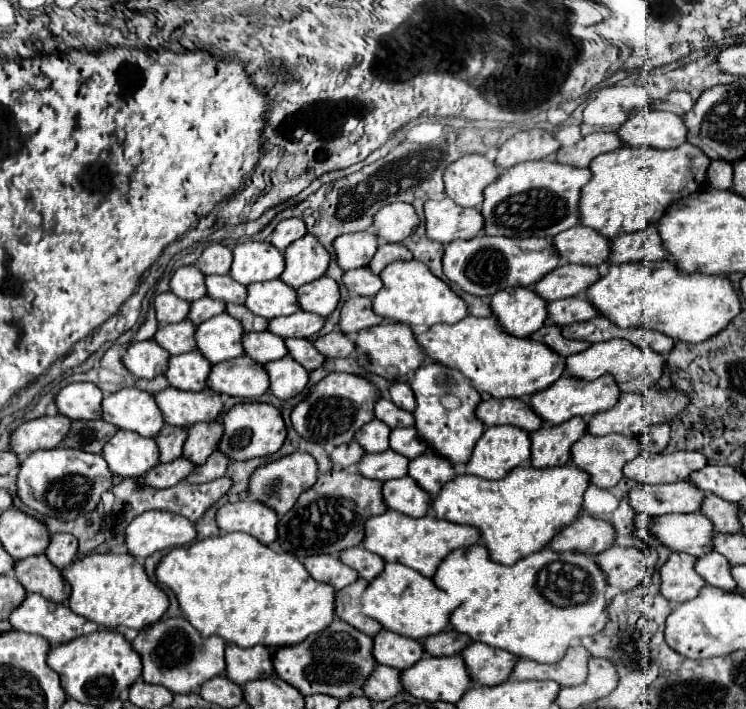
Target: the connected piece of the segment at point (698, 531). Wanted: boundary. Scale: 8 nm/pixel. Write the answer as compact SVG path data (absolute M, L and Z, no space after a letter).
M704 513L664 517L638 515L636 527L636 535L640 539L650 541L650 537L656 537L668 549L684 551L688 555L694 555L696 559L714 551L714 523L708 517L704 517Z

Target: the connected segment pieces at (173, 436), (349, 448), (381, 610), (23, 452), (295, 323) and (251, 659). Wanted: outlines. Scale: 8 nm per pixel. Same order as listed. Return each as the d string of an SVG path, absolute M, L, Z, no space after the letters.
M164 425L156 437L156 443L160 447L160 461L168 463L178 459L184 451L186 437L188 437L188 429L176 425Z
M354 441L350 445L338 445L332 453L330 459L334 465L340 465L344 469L352 469L360 463L360 457L364 455L364 449L360 449L360 445Z
M386 563L380 577L370 581L368 589L362 597L362 611L368 617L374 617L382 623L384 629L390 629L398 635L406 635L410 639L424 639L436 633L442 633L450 627L450 615L456 607L460 607L462 599L458 595L450 595L436 587L432 579L424 577L416 569L410 569L400 563Z
M60 413L54 417L46 415L34 421L26 421L12 433L12 451L22 459L40 449L54 449L64 441L70 425L72 421Z
M298 311L294 315L288 317L276 317L270 321L268 331L280 335L280 337L312 337L316 333L320 333L320 329L324 327L326 317L316 315L316 313L308 313L308 311Z
M226 645L226 677L238 685L274 675L272 655L268 647L256 645L252 649L240 649L238 645Z

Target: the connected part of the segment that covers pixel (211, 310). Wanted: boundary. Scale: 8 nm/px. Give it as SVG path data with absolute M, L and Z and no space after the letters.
M202 297L202 299L198 299L198 301L194 301L192 303L192 311L190 311L190 319L196 323L196 325L200 325L200 323L204 323L204 321L208 321L210 317L214 317L214 315L220 315L220 313L224 313L226 311L226 303L224 301L218 301L218 299L212 299L212 297Z

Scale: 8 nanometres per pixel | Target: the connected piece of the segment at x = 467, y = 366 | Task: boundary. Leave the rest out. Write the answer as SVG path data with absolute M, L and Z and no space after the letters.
M470 315L464 321L454 323L454 325L446 325L446 323L432 325L426 333L416 335L416 339L432 361L460 369L468 379L474 381L474 387L480 393L490 393L496 399L534 395L542 389L546 389L548 385L552 385L556 379L560 379L564 375L564 369L566 369L566 359L560 357L556 351L548 349L548 345L544 345L540 341L532 341L532 339L520 339L520 337L506 333L494 317L474 317L474 315Z

